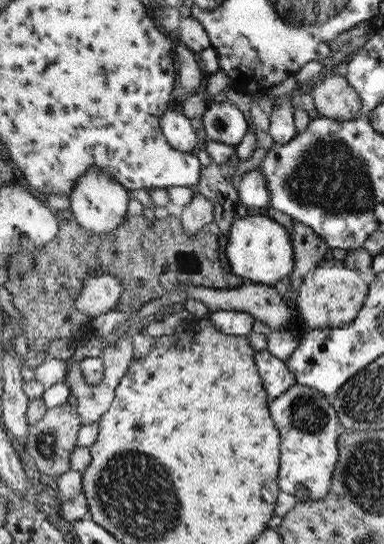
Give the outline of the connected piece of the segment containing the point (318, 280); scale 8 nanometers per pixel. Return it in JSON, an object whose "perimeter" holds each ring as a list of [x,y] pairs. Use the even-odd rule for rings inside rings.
{"perimeter":[[[331,256],[322,260],[308,271],[297,292],[297,307],[302,317],[302,329],[331,329],[345,327],[353,322],[364,306],[367,283],[361,279],[357,270],[349,269],[342,261]]]}

